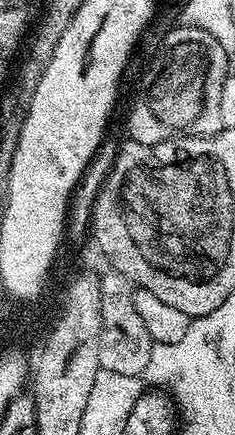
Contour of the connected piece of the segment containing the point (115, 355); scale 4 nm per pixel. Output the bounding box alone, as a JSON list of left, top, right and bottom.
[99,271,155,377]

